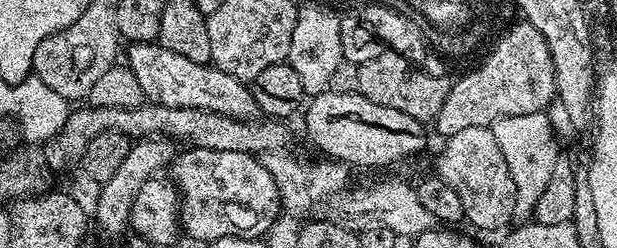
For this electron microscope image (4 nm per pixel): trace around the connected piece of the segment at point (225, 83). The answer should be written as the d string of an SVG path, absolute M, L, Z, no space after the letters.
M157 42L132 43L128 48L125 52L127 66L134 72L144 97L150 103L175 109L203 109L237 120L258 119L261 107L254 91L244 81L217 69L216 65L193 62Z

